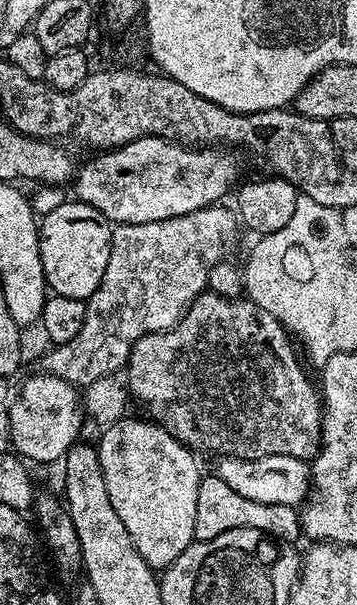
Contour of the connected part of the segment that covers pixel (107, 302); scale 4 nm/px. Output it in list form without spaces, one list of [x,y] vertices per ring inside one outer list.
[[[223,207],[193,210],[193,214],[161,222],[114,225],[109,266],[105,266],[101,286],[86,301],[85,326],[81,326],[77,338],[50,349],[42,371],[70,384],[86,386],[102,376],[118,373],[141,337],[172,328],[192,302],[208,291],[209,270],[228,255],[227,239],[234,234],[235,224],[237,228],[237,216],[230,207]]]

